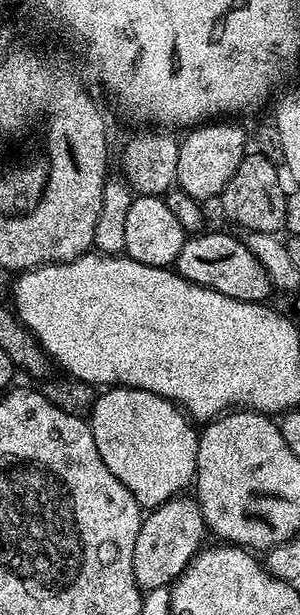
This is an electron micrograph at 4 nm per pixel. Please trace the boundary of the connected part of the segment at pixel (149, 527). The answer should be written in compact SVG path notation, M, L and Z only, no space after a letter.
M176 496L170 502L153 508L141 522L131 558L133 577L141 590L163 588L165 582L166 585L181 574L203 544L202 537L206 535L206 528L200 504L195 498L186 496Z

